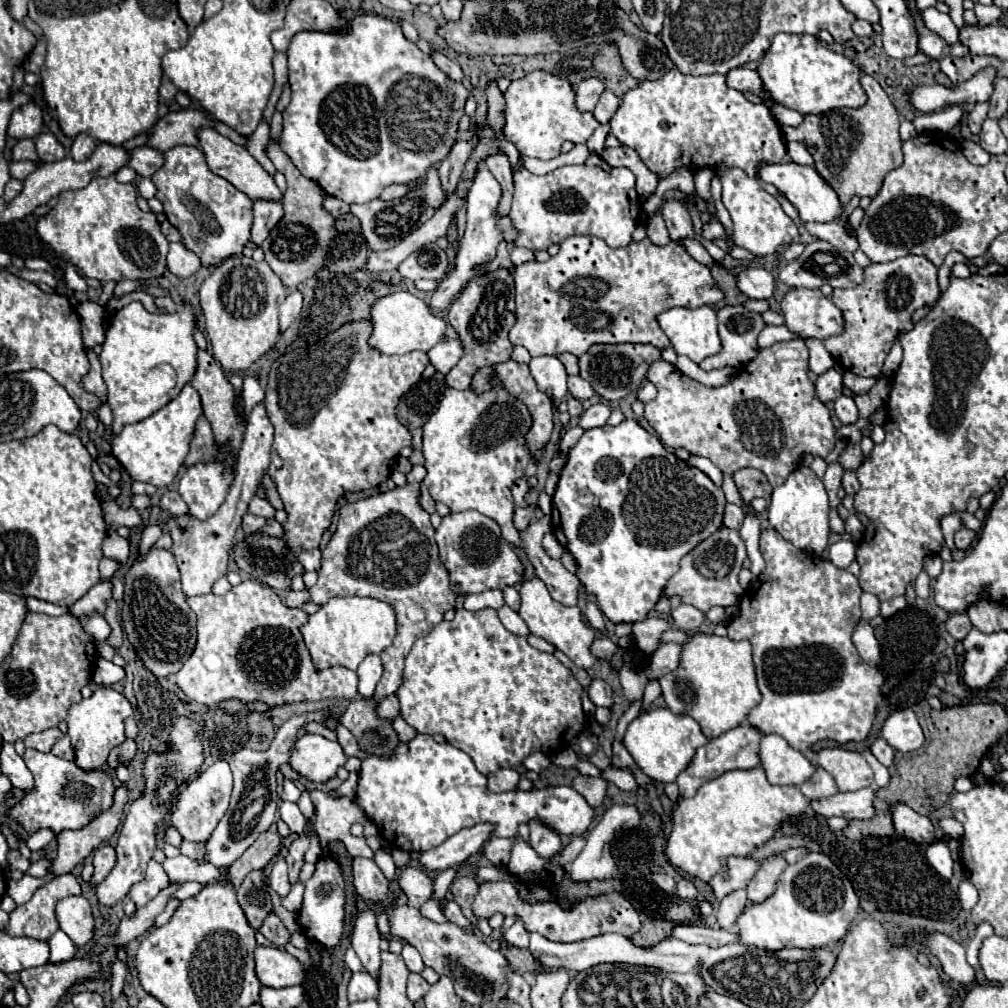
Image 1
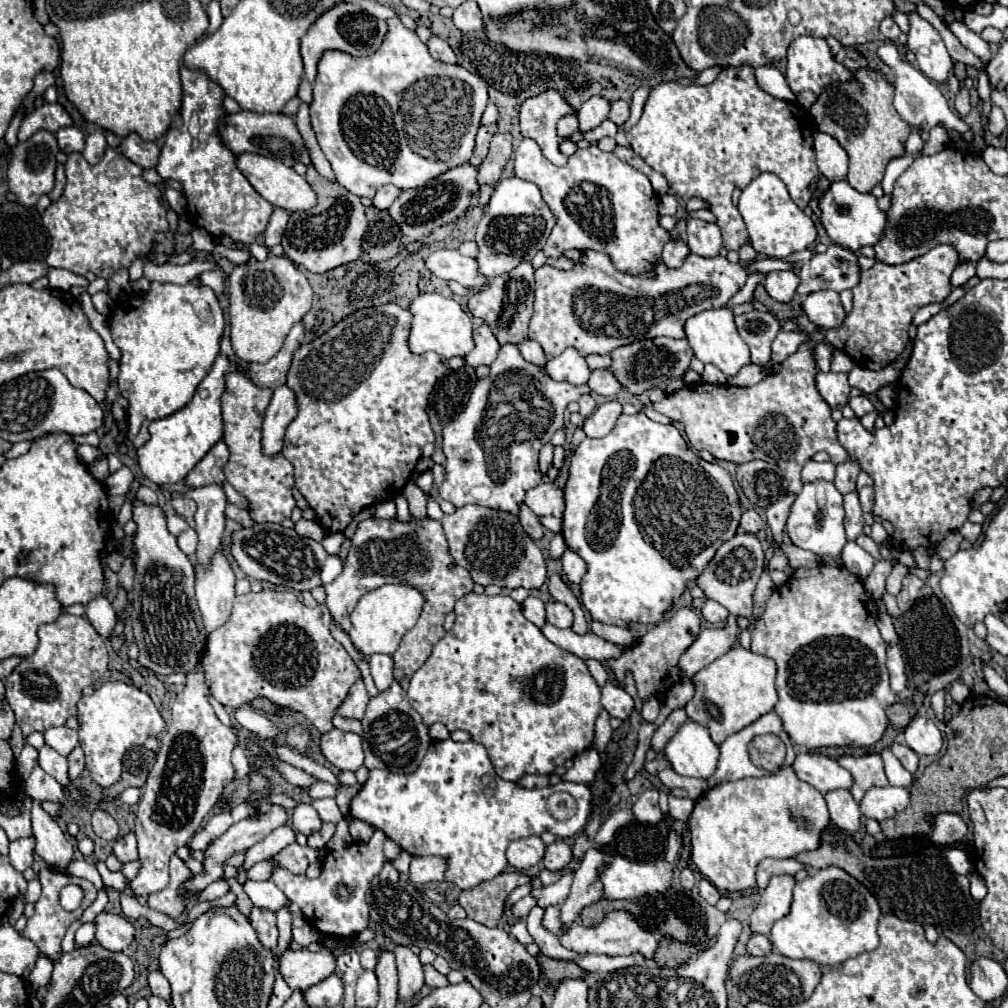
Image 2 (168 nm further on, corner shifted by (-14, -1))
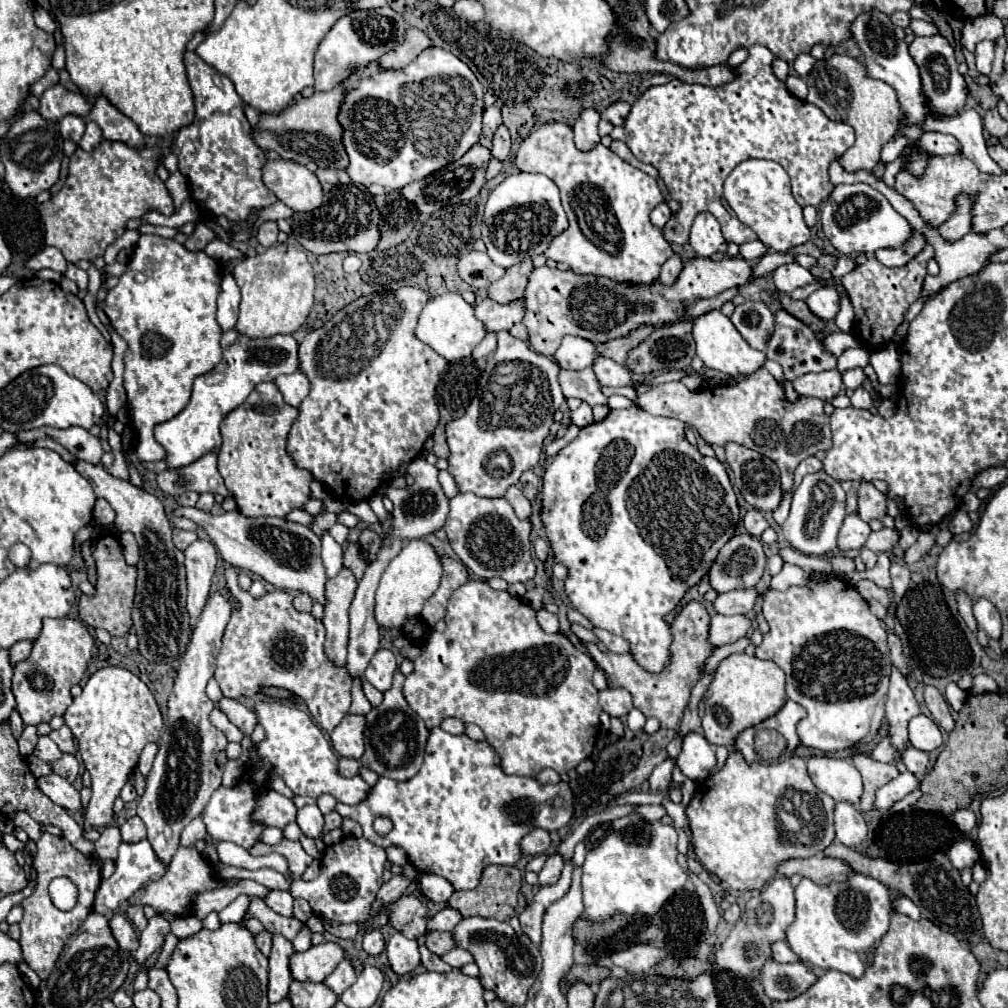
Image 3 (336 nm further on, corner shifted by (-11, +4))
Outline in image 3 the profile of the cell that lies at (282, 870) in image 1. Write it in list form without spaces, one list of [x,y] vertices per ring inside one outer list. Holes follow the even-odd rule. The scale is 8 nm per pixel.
[[[273,935],[273,947],[269,955],[268,991],[269,1000],[281,1000],[291,985],[291,973],[289,973],[289,955],[293,953],[291,941],[287,941],[283,935]]]

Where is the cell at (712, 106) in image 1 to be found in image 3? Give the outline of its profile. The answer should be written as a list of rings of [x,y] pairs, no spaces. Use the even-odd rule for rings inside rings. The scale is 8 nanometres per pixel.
[[[753,45],[753,47],[749,47],[749,57],[747,57],[739,67],[733,69],[735,79],[729,81],[729,83],[725,83],[725,85],[719,85],[719,87],[705,87],[705,85],[689,85],[689,83],[679,81],[679,79],[673,79],[673,81],[669,81],[669,83],[665,83],[665,85],[649,87],[649,89],[633,103],[633,107],[631,107],[631,111],[629,111],[627,119],[625,119],[625,125],[623,125],[623,127],[625,127],[625,133],[627,133],[627,145],[629,145],[629,149],[633,151],[633,155],[635,155],[639,161],[651,163],[651,165],[659,171],[659,175],[661,175],[661,179],[663,179],[667,191],[671,193],[671,197],[677,199],[677,201],[681,203],[681,209],[679,209],[679,211],[667,221],[667,225],[663,227],[663,235],[665,235],[665,239],[667,239],[669,243],[687,243],[687,239],[689,239],[689,227],[691,227],[695,215],[701,213],[701,211],[709,211],[709,213],[713,213],[713,215],[717,217],[717,221],[721,223],[721,231],[723,231],[723,237],[725,237],[727,243],[737,243],[737,245],[741,245],[741,243],[745,243],[745,241],[757,239],[755,233],[753,233],[747,225],[743,225],[737,217],[731,217],[729,211],[725,209],[725,205],[721,203],[721,197],[723,197],[723,183],[725,183],[727,175],[729,175],[741,161],[745,161],[745,159],[771,159],[771,161],[777,161],[777,163],[789,173],[789,177],[791,177],[791,187],[793,187],[793,197],[797,199],[797,203],[799,203],[801,207],[805,207],[805,205],[817,207],[817,205],[821,205],[821,203],[831,195],[833,183],[829,181],[827,167],[829,167],[829,163],[831,163],[835,157],[841,157],[841,155],[853,145],[853,141],[855,141],[853,129],[851,129],[847,123],[837,123],[837,121],[827,119],[825,113],[823,113],[819,107],[811,105],[811,103],[803,103],[801,99],[793,97],[793,95],[787,91],[785,83],[781,83],[781,81],[773,75],[773,71],[771,71],[771,61],[773,61],[773,59],[775,59],[775,57],[773,57],[773,53],[771,53],[767,47],[763,47],[763,45]]]

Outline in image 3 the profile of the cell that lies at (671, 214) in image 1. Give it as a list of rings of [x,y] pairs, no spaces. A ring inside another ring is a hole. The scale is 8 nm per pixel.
[[[699,213],[693,221],[689,243],[701,257],[711,257],[717,251],[727,251],[727,243],[721,235],[719,221],[711,213]]]

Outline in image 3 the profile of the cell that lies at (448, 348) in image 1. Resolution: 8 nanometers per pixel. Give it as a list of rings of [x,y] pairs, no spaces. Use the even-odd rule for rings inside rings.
[[[483,299],[475,305],[475,317],[483,321],[487,333],[497,333],[501,329],[511,329],[523,319],[525,301],[515,301],[515,305],[499,305],[491,299]]]

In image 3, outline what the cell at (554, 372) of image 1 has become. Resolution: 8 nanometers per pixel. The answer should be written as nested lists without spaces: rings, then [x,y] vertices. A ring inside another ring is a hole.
[[[565,337],[561,347],[557,349],[557,353],[553,355],[557,365],[561,369],[569,369],[569,371],[579,371],[585,369],[589,365],[593,365],[595,359],[595,345],[587,339],[581,337]]]

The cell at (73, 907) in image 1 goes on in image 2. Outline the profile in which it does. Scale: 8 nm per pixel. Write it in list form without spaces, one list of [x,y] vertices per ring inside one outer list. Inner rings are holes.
[[[100,912],[96,916],[96,942],[100,942],[106,950],[126,950],[130,942],[134,940],[136,928],[132,922],[128,922],[122,916],[110,914],[110,912]]]

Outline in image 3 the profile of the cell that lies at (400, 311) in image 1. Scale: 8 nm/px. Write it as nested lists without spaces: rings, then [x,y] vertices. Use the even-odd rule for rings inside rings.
[[[445,293],[445,295],[431,297],[427,301],[419,317],[415,337],[427,343],[431,349],[435,349],[447,361],[457,361],[471,355],[473,347],[479,341],[483,341],[485,329],[483,329],[483,323],[473,315],[473,307],[459,293]]]

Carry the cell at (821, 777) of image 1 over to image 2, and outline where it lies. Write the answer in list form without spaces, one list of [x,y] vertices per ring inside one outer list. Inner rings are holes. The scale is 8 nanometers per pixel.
[[[834,790],[834,792],[828,792],[826,796],[826,804],[828,804],[828,810],[830,810],[830,816],[832,816],[832,822],[854,834],[860,830],[860,818],[862,818],[862,812],[858,808],[858,804],[854,802],[852,794],[848,790]]]

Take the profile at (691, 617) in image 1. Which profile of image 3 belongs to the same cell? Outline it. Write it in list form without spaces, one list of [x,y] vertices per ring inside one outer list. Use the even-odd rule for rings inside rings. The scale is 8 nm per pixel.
[[[747,589],[747,591],[729,591],[717,595],[713,601],[713,607],[721,615],[739,615],[739,613],[749,613],[755,607],[759,593],[757,589]]]

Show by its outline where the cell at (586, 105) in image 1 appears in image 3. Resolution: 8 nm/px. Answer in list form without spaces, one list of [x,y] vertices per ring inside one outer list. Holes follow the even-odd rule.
[[[587,107],[581,111],[577,117],[573,131],[575,131],[575,145],[583,151],[591,149],[595,143],[599,143],[599,133],[597,133],[597,123],[599,123],[599,113],[593,107]]]

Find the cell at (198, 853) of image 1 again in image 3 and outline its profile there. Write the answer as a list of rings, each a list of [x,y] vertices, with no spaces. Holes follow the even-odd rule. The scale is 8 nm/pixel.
[[[263,789],[257,797],[255,809],[251,813],[251,821],[259,823],[259,825],[267,825],[267,827],[279,827],[283,829],[287,823],[295,821],[295,805],[291,799],[271,791],[271,789]]]

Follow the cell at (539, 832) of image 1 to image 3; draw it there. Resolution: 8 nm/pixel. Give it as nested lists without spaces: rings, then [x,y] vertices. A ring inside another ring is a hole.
[[[559,853],[549,855],[547,861],[545,861],[545,867],[539,873],[539,885],[551,885],[551,883],[555,883],[559,879],[559,875],[561,875],[563,865],[565,865],[565,861],[563,861],[563,857]]]

